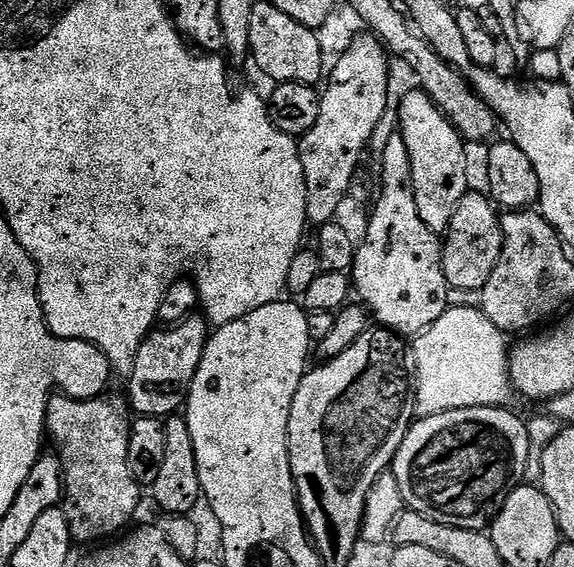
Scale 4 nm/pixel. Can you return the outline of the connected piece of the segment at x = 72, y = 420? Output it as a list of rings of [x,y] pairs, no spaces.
[[[53,395],[48,400],[46,433],[56,444],[54,453],[60,459],[64,475],[62,508],[76,543],[100,541],[114,536],[119,529],[127,530],[140,505],[142,486],[130,475],[126,463],[130,421],[124,418],[123,404],[120,406],[106,398],[104,395],[87,399]]]

